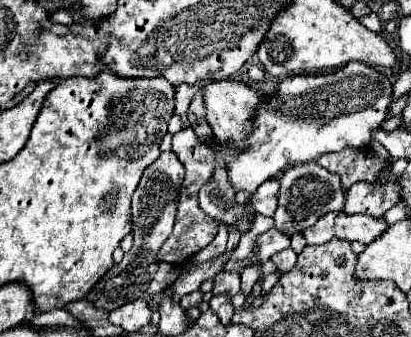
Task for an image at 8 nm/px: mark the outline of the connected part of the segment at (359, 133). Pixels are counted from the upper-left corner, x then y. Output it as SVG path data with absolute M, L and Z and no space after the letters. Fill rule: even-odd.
M349 62L349 66L345 66L333 74L289 76L283 82L279 82L275 92L259 102L257 114L253 116L253 130L245 138L243 148L235 148L229 142L219 142L215 138L213 138L213 146L209 146L207 142L201 142L197 138L197 134L193 134L191 126L181 128L177 134L173 134L173 152L185 166L185 182L183 182L183 190L179 196L179 208L177 208L177 218L175 218L171 238L167 238L163 242L157 258L163 262L171 262L171 264L183 264L185 260L189 260L193 254L197 254L201 248L205 248L215 238L217 222L199 208L197 192L199 192L201 184L205 184L213 176L217 162L225 162L233 190L235 192L245 190L247 198L251 198L265 180L275 178L287 164L293 166L293 164L313 162L325 152L339 152L347 146L351 146L351 148L367 146L371 142L371 130L379 128L381 122L387 118L389 104L391 104L391 82L387 78L383 78L383 74L369 64Z

